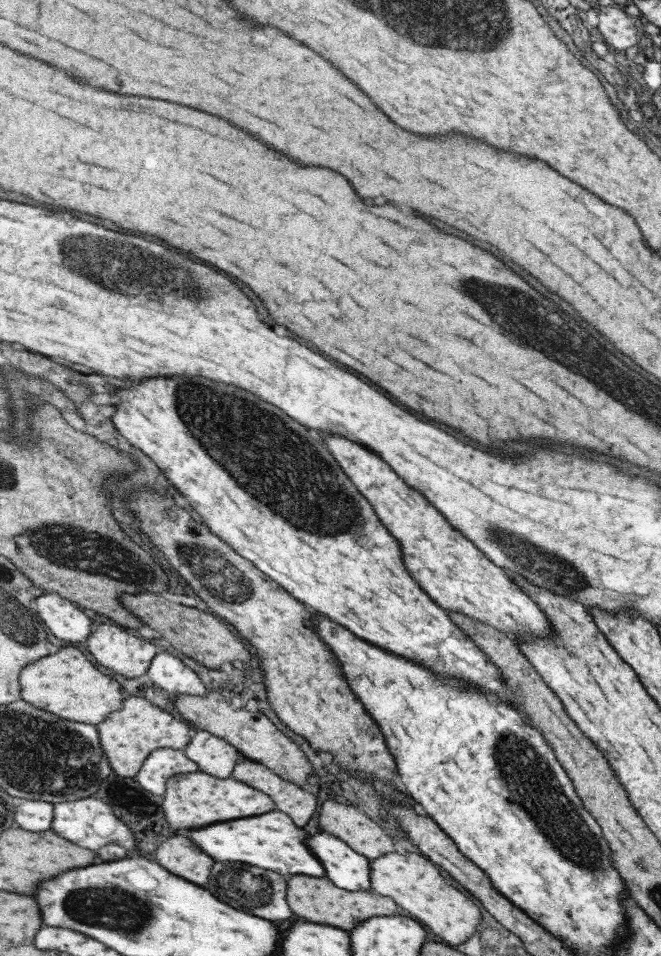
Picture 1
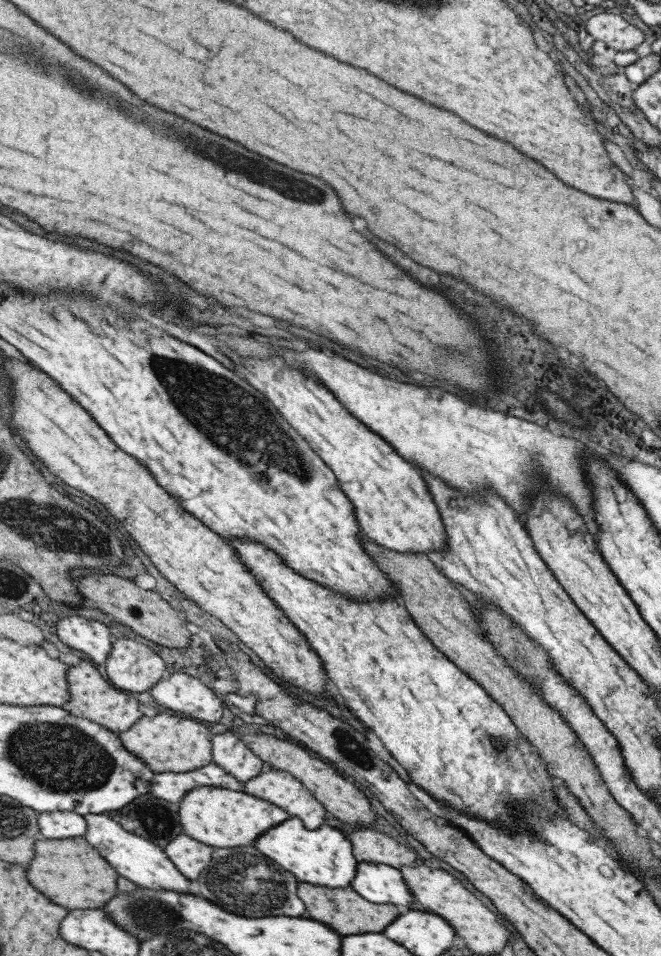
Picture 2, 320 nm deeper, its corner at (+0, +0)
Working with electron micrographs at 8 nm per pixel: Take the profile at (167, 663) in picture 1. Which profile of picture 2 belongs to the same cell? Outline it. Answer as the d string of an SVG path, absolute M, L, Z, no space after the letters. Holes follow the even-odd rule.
M173 672L167 679L159 679L149 692L157 704L177 713L183 713L188 718L216 723L226 720L225 698L207 687L205 682L183 672Z

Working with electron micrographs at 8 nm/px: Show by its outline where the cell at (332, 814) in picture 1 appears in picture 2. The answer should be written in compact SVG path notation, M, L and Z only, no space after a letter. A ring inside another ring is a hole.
M368 827L349 833L351 852L359 862L376 862L400 869L420 862L419 856L411 847L395 835L386 835Z

